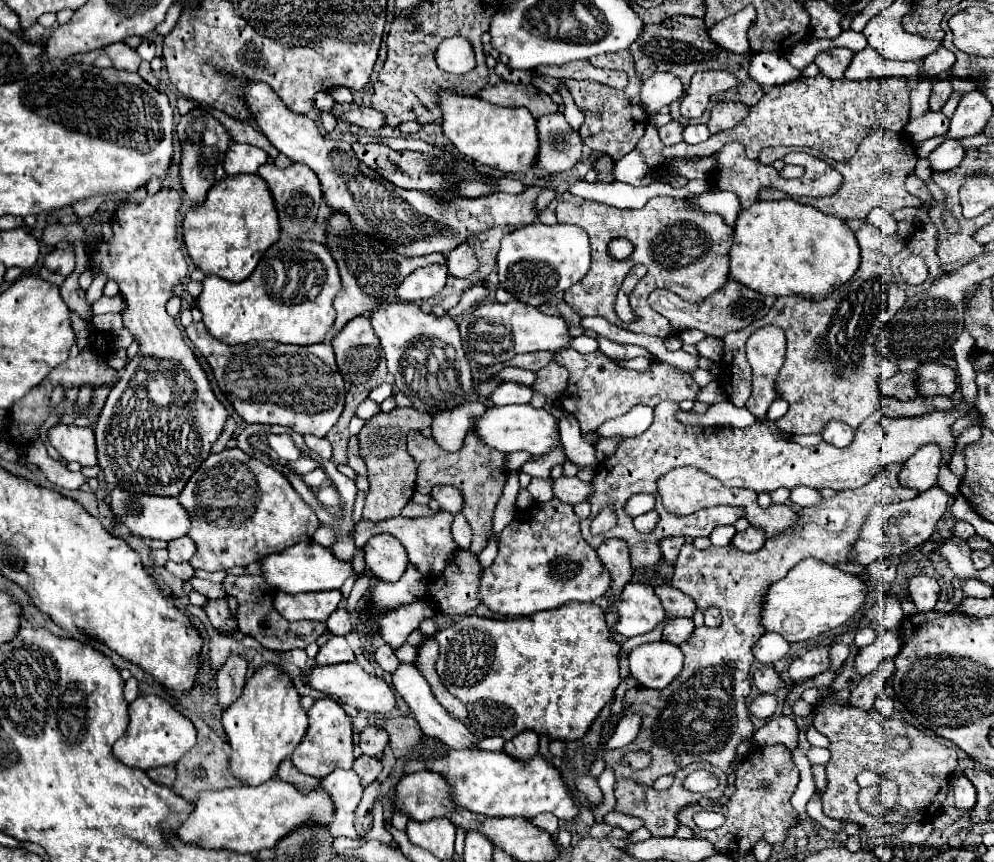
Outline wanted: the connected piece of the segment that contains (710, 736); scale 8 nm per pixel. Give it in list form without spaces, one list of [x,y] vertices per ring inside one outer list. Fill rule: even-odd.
[[[887,466],[869,484],[855,490],[835,492],[831,498],[823,498],[815,506],[807,506],[797,514],[797,522],[777,536],[769,538],[759,552],[741,552],[733,544],[729,546],[709,546],[707,550],[697,550],[693,544],[683,544],[673,574],[673,586],[681,592],[693,596],[695,604],[705,610],[715,606],[721,610],[723,622],[717,628],[695,628],[693,634],[681,644],[685,654],[685,664],[681,674],[665,688],[633,688],[625,696],[625,704],[633,704],[643,714],[643,724],[639,736],[619,748],[605,752],[605,764],[615,770],[615,778],[633,778],[645,786],[663,774],[673,774],[693,762],[711,762],[723,772],[731,774],[731,762],[737,758],[737,746],[753,738],[753,724],[747,710],[747,700],[751,696],[749,668],[753,664],[753,644],[765,634],[761,626],[761,610],[769,586],[787,576],[787,572],[797,566],[803,558],[817,558],[829,564],[849,562],[853,544],[859,538],[869,510],[883,502],[903,502],[917,494],[903,488],[897,482],[901,466]],[[631,750],[643,750],[651,758],[651,764],[643,770],[633,770],[621,764],[621,758]]]

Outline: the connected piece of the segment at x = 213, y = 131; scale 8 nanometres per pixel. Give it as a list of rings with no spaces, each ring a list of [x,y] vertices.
[[[193,108],[189,114],[181,116],[181,120],[177,124],[177,136],[179,136],[181,148],[183,148],[181,164],[179,164],[181,188],[193,204],[203,204],[209,188],[225,178],[223,158],[225,158],[225,150],[229,150],[231,138],[229,138],[229,134],[225,134],[225,128],[221,124],[217,124],[217,120],[209,112],[203,112],[201,108]]]

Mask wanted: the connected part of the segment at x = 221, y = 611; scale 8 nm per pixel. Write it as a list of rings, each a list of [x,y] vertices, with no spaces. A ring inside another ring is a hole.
[[[225,598],[221,600],[209,600],[205,606],[205,612],[213,624],[213,628],[217,628],[221,634],[231,634],[237,632],[237,620],[233,618],[229,604]]]

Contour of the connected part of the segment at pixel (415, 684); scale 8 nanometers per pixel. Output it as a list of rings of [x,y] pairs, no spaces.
[[[399,662],[397,670],[393,672],[393,688],[409,704],[409,708],[415,714],[415,720],[419,722],[419,728],[423,730],[425,736],[435,738],[435,740],[439,740],[439,742],[447,744],[449,748],[455,748],[455,750],[463,750],[463,748],[471,748],[473,750],[475,748],[475,742],[477,742],[475,734],[463,722],[459,722],[457,718],[453,718],[451,714],[447,714],[443,710],[443,706],[431,694],[431,688],[429,688],[427,680],[423,678],[423,674],[417,670],[415,664],[403,664],[403,662]]]

